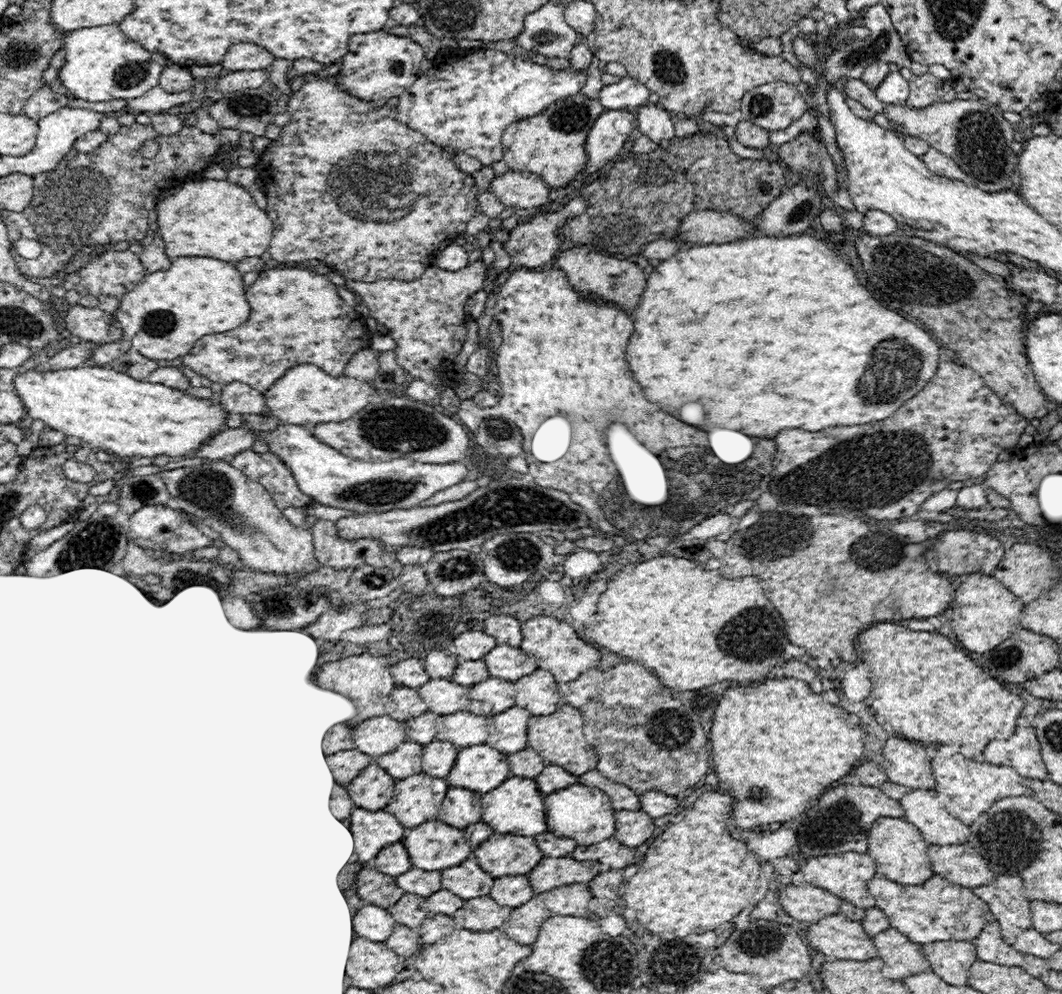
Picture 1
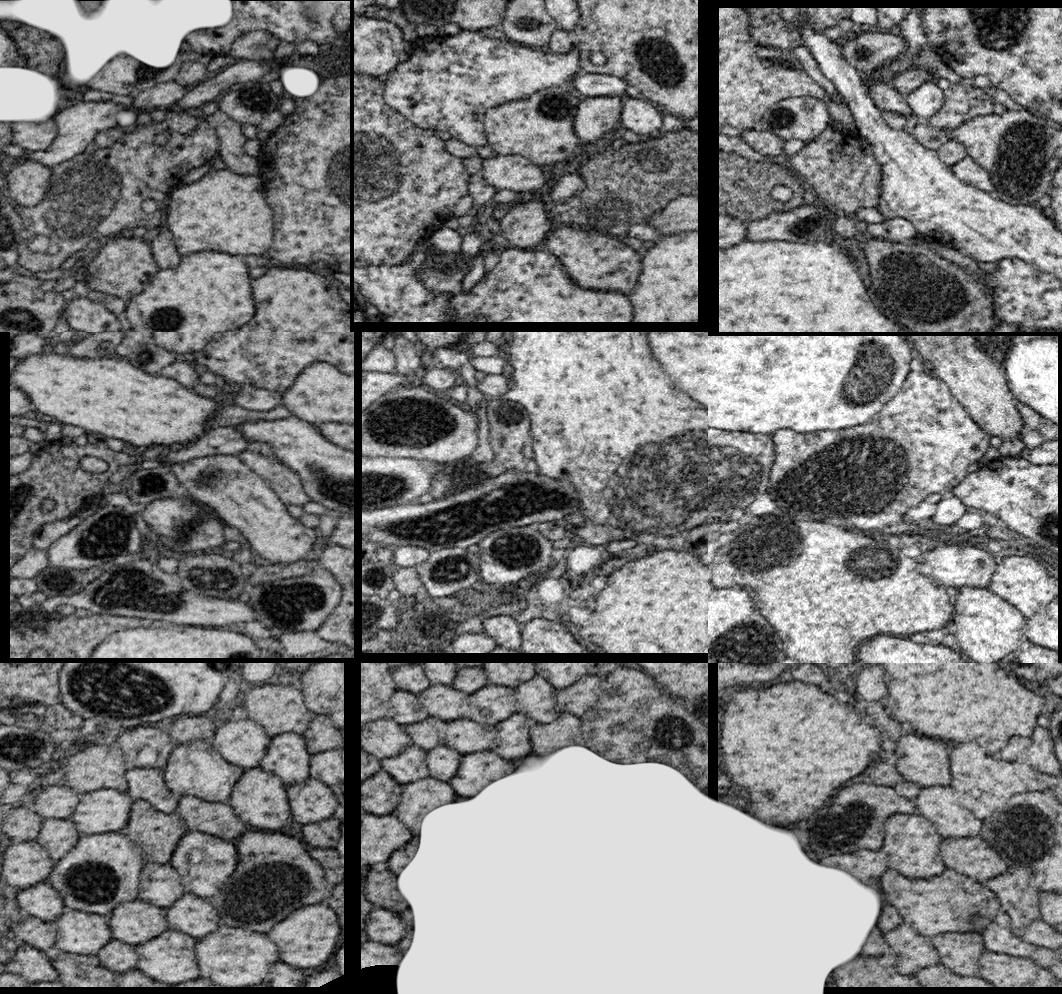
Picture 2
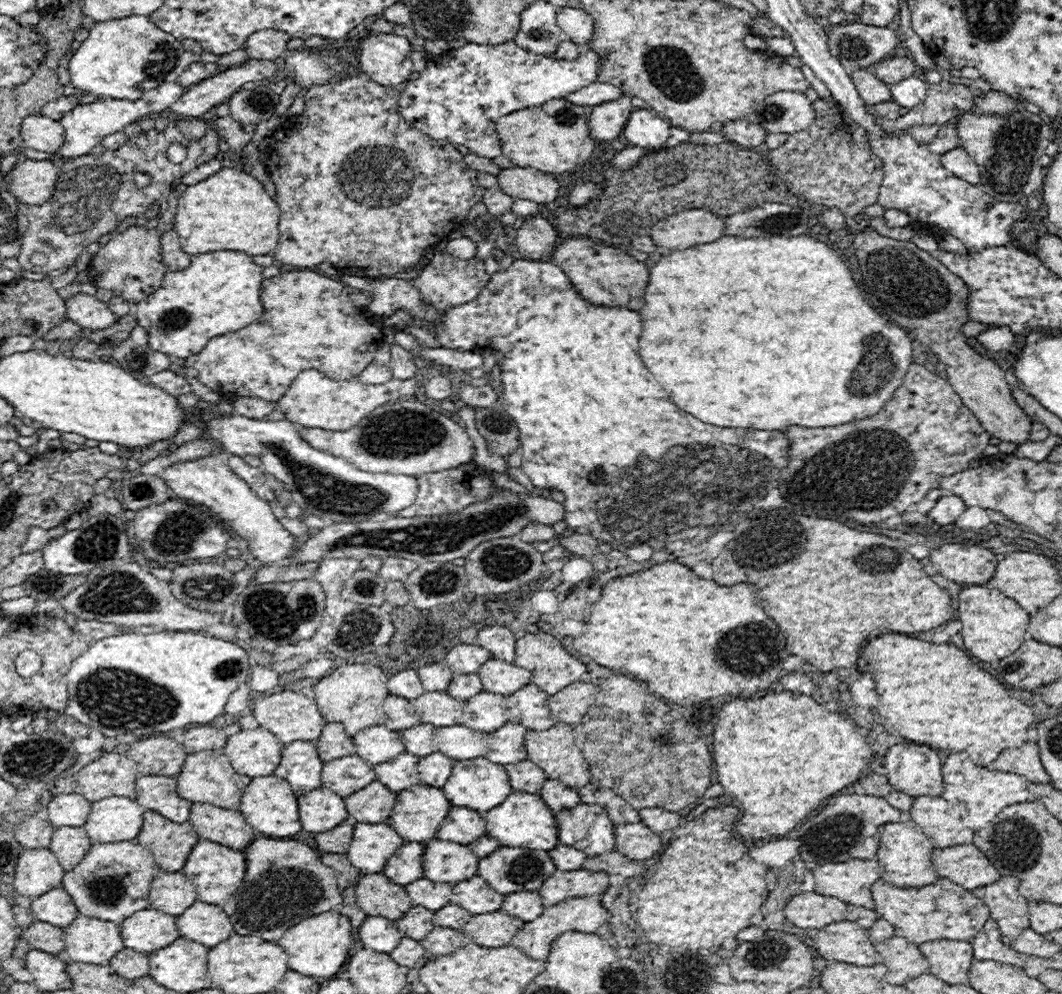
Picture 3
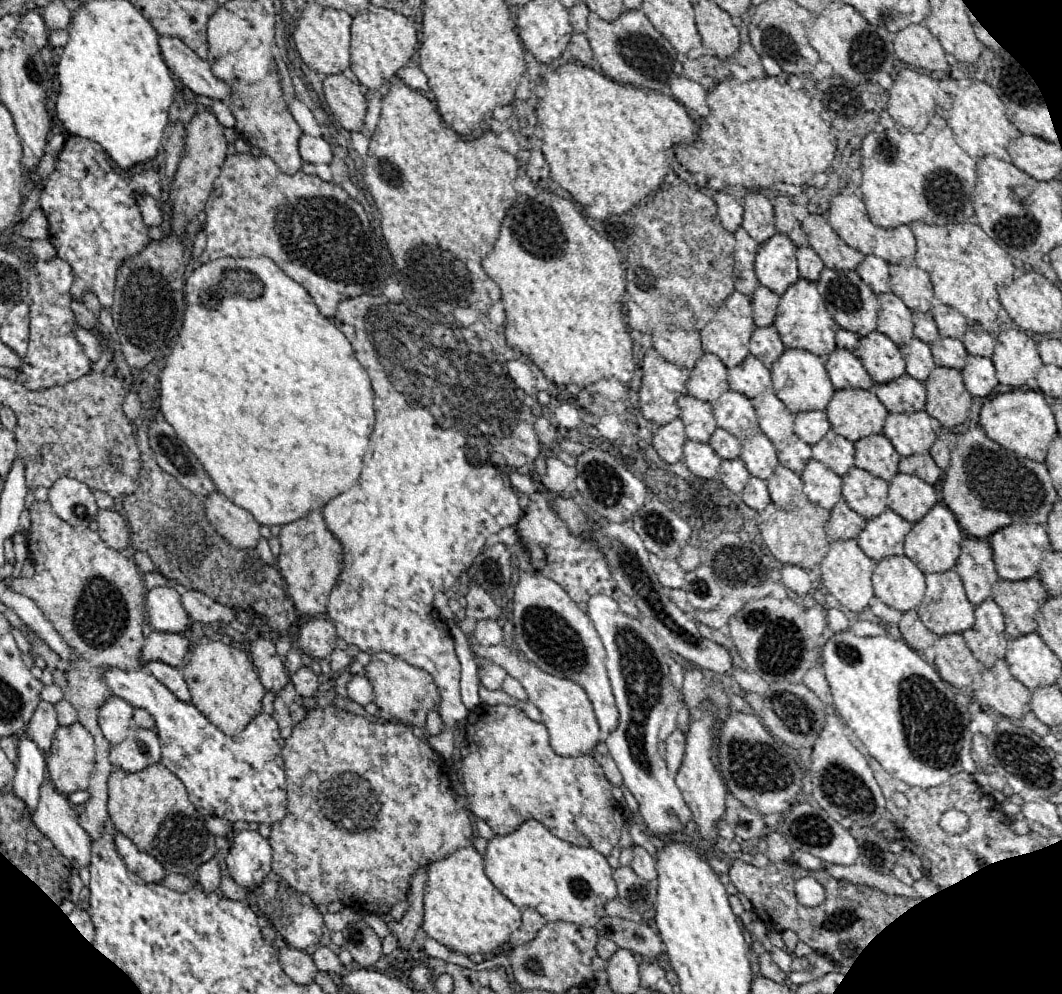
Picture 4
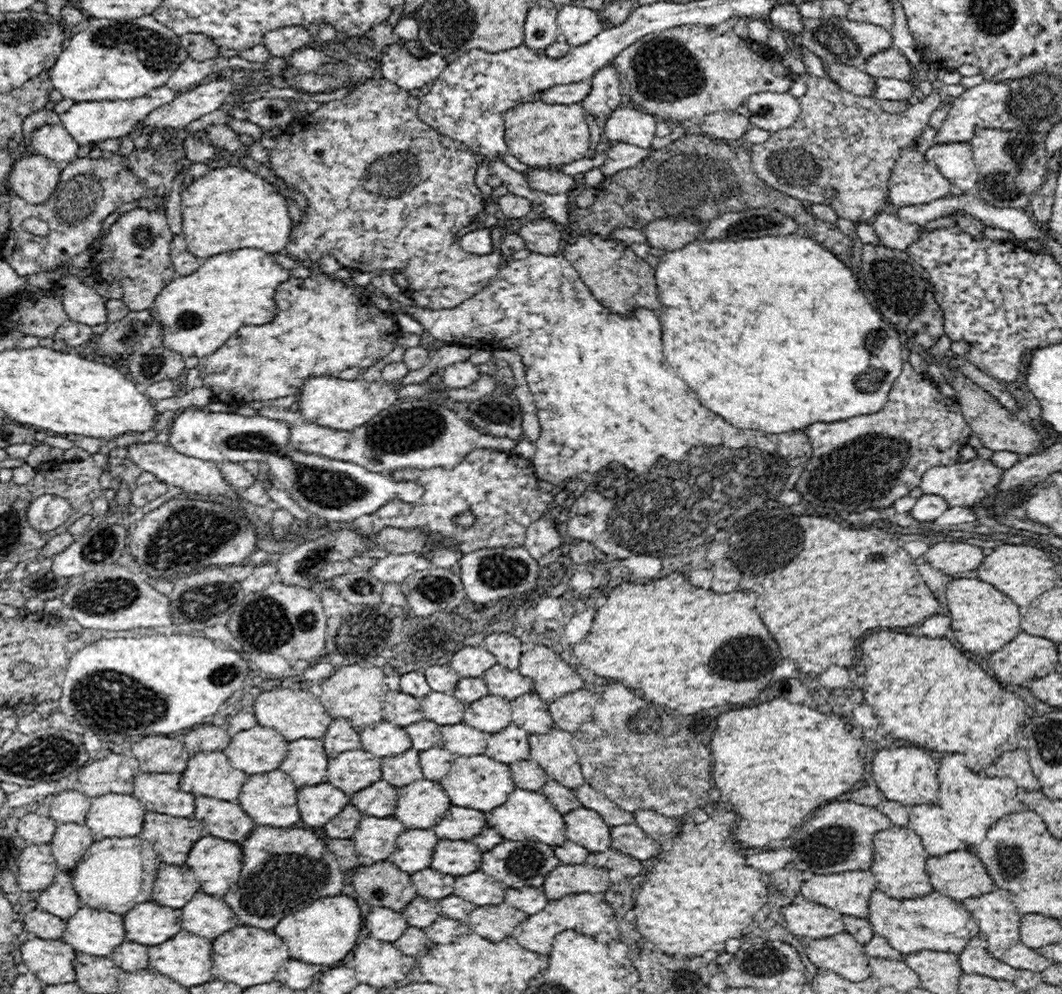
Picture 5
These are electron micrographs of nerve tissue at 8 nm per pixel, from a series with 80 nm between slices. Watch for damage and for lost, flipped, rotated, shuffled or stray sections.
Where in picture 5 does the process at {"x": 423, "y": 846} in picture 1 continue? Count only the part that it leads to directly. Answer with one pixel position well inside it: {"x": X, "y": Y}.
{"x": 452, "y": 857}

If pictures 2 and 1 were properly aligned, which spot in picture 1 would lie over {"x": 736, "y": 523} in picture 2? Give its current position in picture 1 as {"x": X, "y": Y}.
{"x": 744, "y": 520}

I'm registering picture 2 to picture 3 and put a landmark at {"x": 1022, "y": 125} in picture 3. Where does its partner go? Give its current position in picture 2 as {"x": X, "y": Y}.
{"x": 1032, "y": 132}

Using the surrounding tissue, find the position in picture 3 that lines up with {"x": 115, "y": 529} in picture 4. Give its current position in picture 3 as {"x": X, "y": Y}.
{"x": 737, "y": 134}

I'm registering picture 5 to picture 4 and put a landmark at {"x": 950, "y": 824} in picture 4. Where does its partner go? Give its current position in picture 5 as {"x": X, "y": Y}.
{"x": 25, "y": 662}

